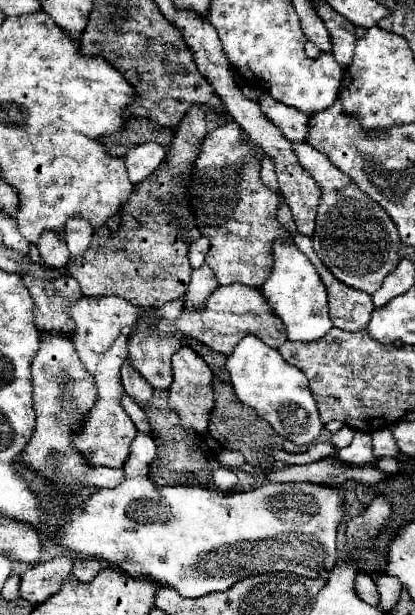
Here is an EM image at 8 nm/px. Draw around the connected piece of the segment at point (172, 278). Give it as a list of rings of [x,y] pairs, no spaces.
[[[195,104],[183,116],[175,132],[171,152],[167,154],[161,168],[157,168],[157,172],[153,172],[145,182],[135,186],[131,198],[125,204],[121,204],[115,220],[107,220],[105,226],[93,232],[91,248],[83,256],[77,256],[67,264],[67,272],[79,282],[81,292],[85,296],[109,296],[109,294],[121,296],[133,302],[135,306],[143,306],[143,308],[157,308],[157,306],[163,306],[165,302],[185,296],[189,288],[189,280],[191,280],[187,250],[189,250],[189,244],[201,236],[201,232],[197,230],[197,222],[189,212],[185,196],[187,196],[187,184],[191,178],[193,160],[197,158],[197,150],[205,134],[207,134],[207,114],[203,106]]]

